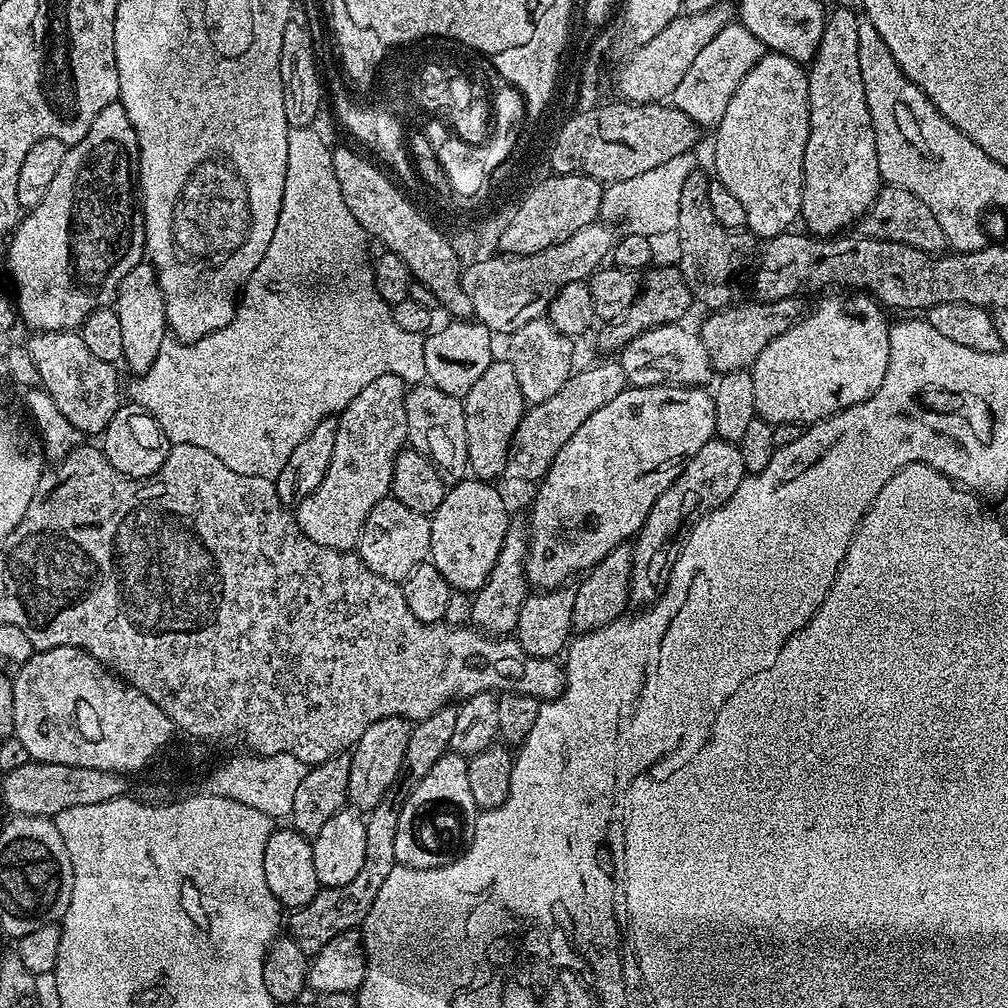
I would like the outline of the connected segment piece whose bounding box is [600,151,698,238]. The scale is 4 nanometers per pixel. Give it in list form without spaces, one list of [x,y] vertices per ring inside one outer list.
[[[695,151],[678,154],[675,158],[662,162],[662,166],[654,166],[654,170],[638,174],[638,178],[626,178],[607,185],[604,188],[600,216],[608,222],[628,220],[628,232],[637,232],[649,238],[657,238],[663,232],[675,233],[682,186],[686,186],[686,178],[697,171],[696,155]]]

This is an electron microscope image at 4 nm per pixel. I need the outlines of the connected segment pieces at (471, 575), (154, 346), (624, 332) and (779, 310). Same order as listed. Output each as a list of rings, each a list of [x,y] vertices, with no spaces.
[[[465,478],[458,484],[451,485],[442,498],[442,506],[433,512],[430,519],[430,562],[438,566],[442,578],[455,591],[475,594],[486,582],[490,570],[494,570],[494,562],[498,562],[498,550],[502,550],[502,542],[508,533],[510,517],[508,504],[502,493],[496,489],[495,483],[475,478]]]
[[[151,262],[134,266],[134,270],[122,278],[116,291],[114,307],[118,314],[118,327],[122,330],[123,367],[128,367],[132,374],[150,370],[150,366],[154,366],[154,358],[158,358],[158,350],[162,350],[162,342],[170,332],[158,274]]]
[[[652,266],[643,273],[642,283],[639,285],[634,302],[630,302],[630,310],[622,314],[622,318],[603,325],[600,332],[600,348],[604,354],[616,354],[630,341],[638,338],[644,331],[650,331],[662,324],[679,324],[683,316],[694,307],[692,292],[686,286],[686,278],[679,267],[656,268]]]
[[[787,296],[781,300],[762,300],[744,304],[741,308],[729,306],[723,310],[713,311],[698,326],[698,333],[710,362],[717,373],[733,372],[739,368],[751,369],[752,364],[770,346],[774,338],[786,334],[801,316],[805,315],[803,299]]]

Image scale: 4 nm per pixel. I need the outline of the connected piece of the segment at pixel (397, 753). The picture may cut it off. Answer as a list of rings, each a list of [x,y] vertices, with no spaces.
[[[401,716],[378,719],[362,734],[351,749],[350,776],[347,779],[349,805],[360,812],[372,811],[382,800],[382,795],[393,785],[405,757],[407,743],[412,733],[411,721]]]

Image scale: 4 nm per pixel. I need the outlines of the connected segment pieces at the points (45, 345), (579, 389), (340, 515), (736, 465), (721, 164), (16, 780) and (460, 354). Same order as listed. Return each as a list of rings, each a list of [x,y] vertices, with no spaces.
[[[79,331],[32,332],[29,337],[26,347],[38,370],[39,387],[54,398],[54,406],[62,410],[66,422],[70,422],[85,437],[99,437],[106,426],[110,426],[110,418],[114,418],[122,403],[122,384],[120,388],[116,381],[117,369],[90,354]]]
[[[608,358],[605,364],[596,364],[593,368],[573,371],[568,380],[558,390],[546,398],[546,402],[531,405],[525,411],[518,430],[514,430],[512,445],[508,451],[508,461],[504,467],[504,476],[512,480],[533,480],[539,482],[548,473],[549,466],[554,462],[558,450],[570,442],[574,430],[594,414],[606,402],[618,398],[624,388],[629,387],[629,380],[623,372],[619,359]]]
[[[394,374],[374,378],[362,394],[339,413],[334,454],[321,485],[294,508],[296,525],[323,548],[339,552],[353,551],[359,545],[360,531],[374,506],[390,495],[394,462],[408,444],[408,427],[404,409],[406,385]]]
[[[713,438],[690,458],[690,462],[678,474],[678,478],[654,502],[646,522],[634,537],[632,544],[632,581],[628,595],[633,605],[647,606],[656,603],[672,568],[680,545],[688,536],[688,529],[701,516],[708,515],[712,509],[722,506],[738,490],[745,478],[744,463],[739,447],[728,440]]]
[[[765,54],[758,63],[750,70],[750,74],[746,74],[746,78],[742,78],[742,82],[738,86],[738,90],[734,90],[734,98],[730,98],[730,102],[726,106],[726,114],[715,125],[716,145],[712,148],[712,164],[716,167],[715,179],[722,186],[726,186],[726,190],[730,190],[730,194],[734,194],[738,198],[738,203],[746,210],[746,228],[753,236],[757,238],[771,238],[781,236],[784,232],[789,231],[793,227],[792,223],[800,220],[800,207],[802,206],[802,186],[804,185],[804,155],[806,154],[806,138],[810,134],[810,110],[808,109],[808,73],[798,62],[794,62],[790,58],[779,54]]]
[[[29,762],[14,770],[3,773],[4,804],[9,813],[26,816],[46,816],[55,818],[70,806],[94,806],[98,802],[110,802],[129,791],[123,775],[86,766],[66,766],[65,764],[42,764]]]
[[[452,318],[447,322],[449,324],[442,325],[440,329],[437,327],[424,336],[427,383],[446,394],[463,398],[470,390],[470,386],[474,386],[474,382],[478,382],[478,378],[482,378],[486,366],[490,366],[493,362],[492,340],[494,340],[494,334],[485,324],[475,318],[470,320]]]

